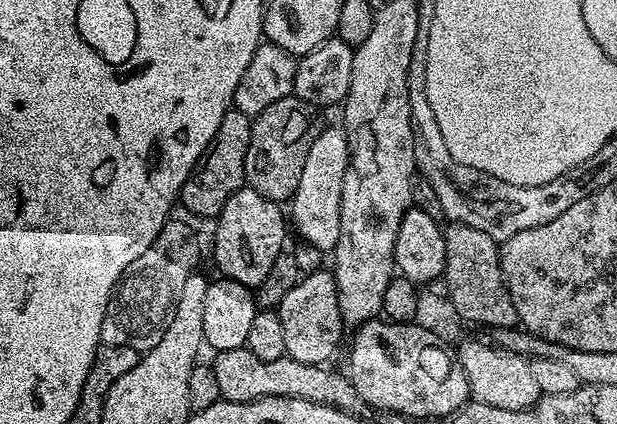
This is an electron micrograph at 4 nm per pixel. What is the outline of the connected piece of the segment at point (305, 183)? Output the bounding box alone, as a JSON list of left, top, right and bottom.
[288,128,350,255]

